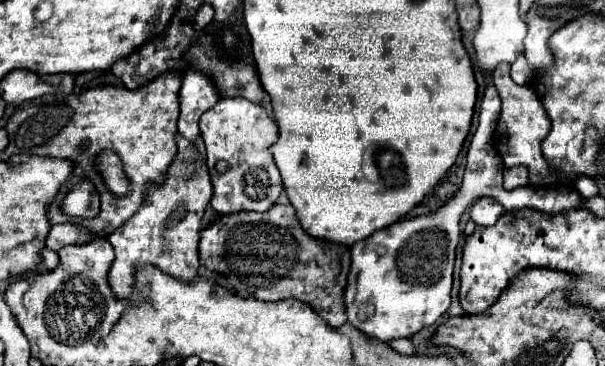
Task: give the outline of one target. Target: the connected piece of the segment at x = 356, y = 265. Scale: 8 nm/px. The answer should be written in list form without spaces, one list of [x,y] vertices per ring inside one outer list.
[[[489,84],[481,102],[479,126],[469,144],[463,188],[449,204],[439,208],[435,214],[417,216],[413,220],[403,220],[385,230],[379,230],[371,234],[371,238],[357,242],[355,250],[351,246],[351,272],[345,290],[347,320],[367,336],[381,342],[409,338],[419,330],[433,326],[447,312],[451,304],[455,248],[459,242],[459,218],[475,198],[491,196],[501,202],[505,210],[533,208],[547,214],[567,212],[581,206],[579,192],[567,186],[559,186],[559,190],[537,186],[515,188],[511,192],[503,190],[503,160],[493,146],[493,132],[499,120],[499,110],[499,94],[495,86]]]

